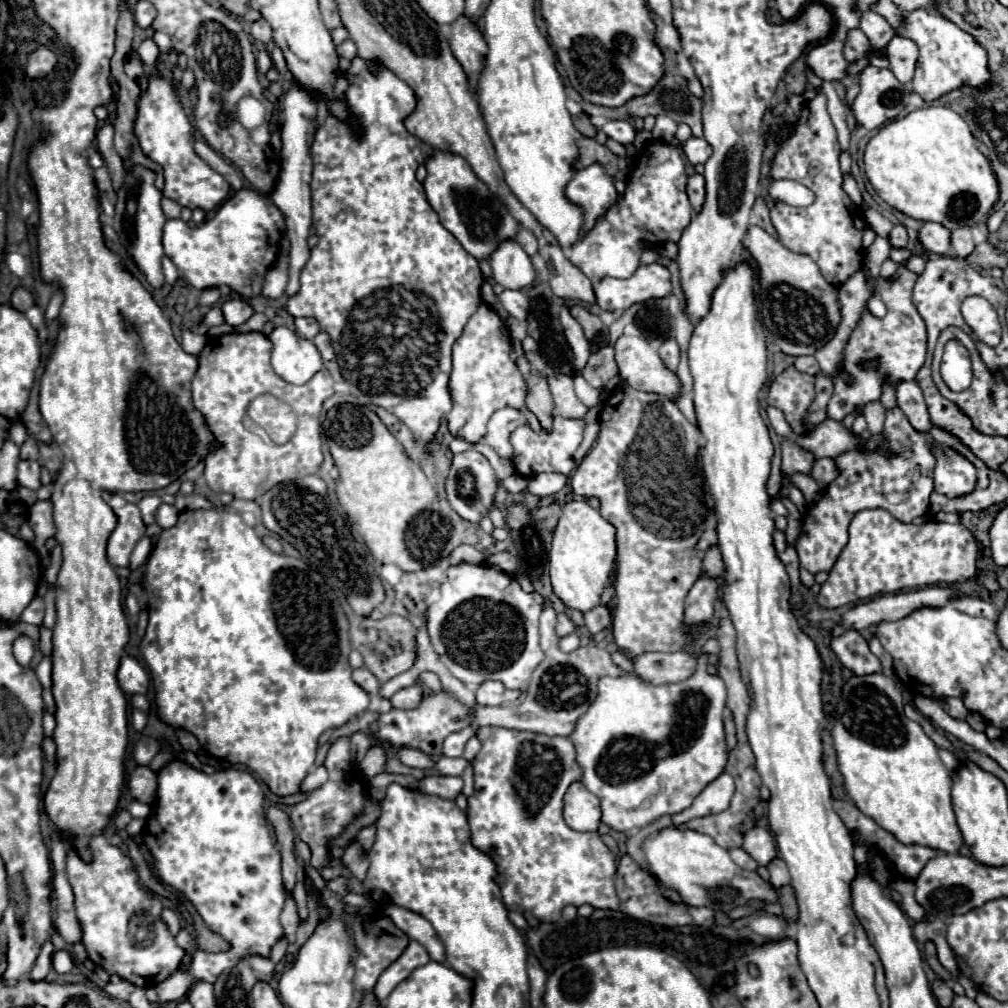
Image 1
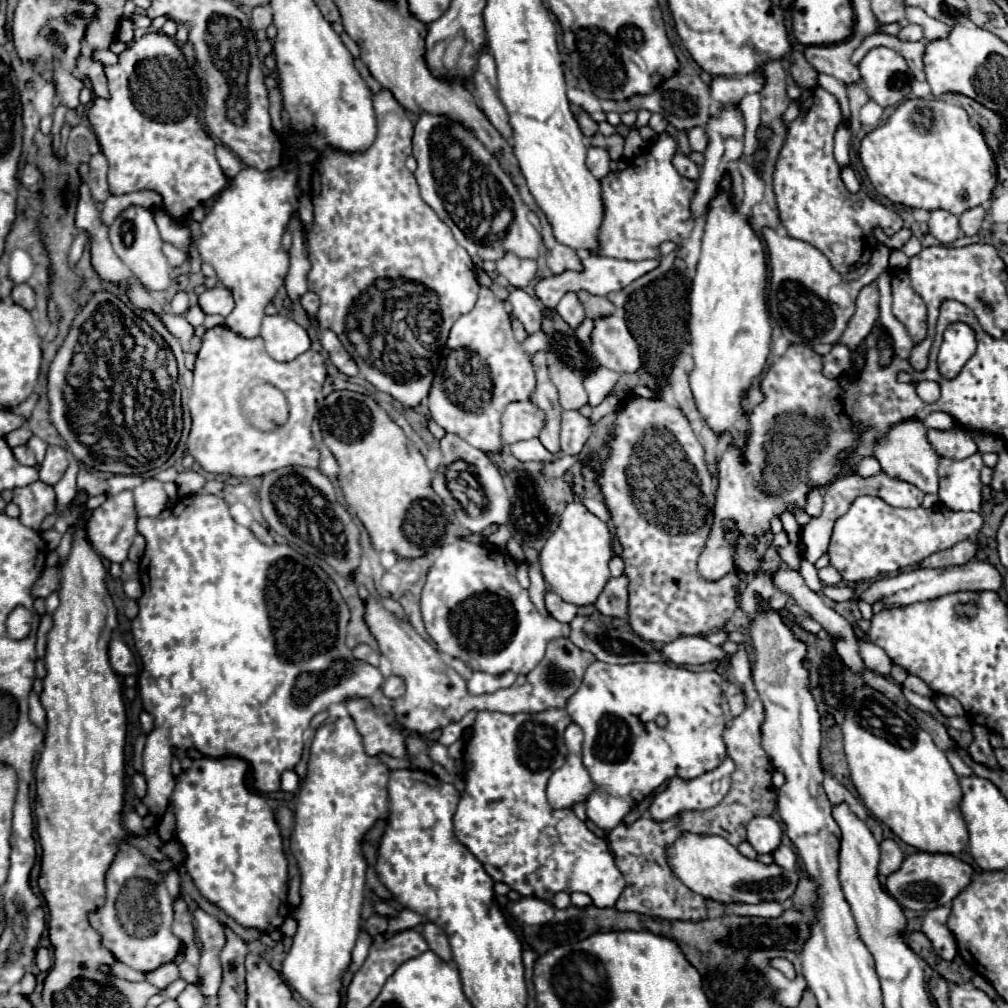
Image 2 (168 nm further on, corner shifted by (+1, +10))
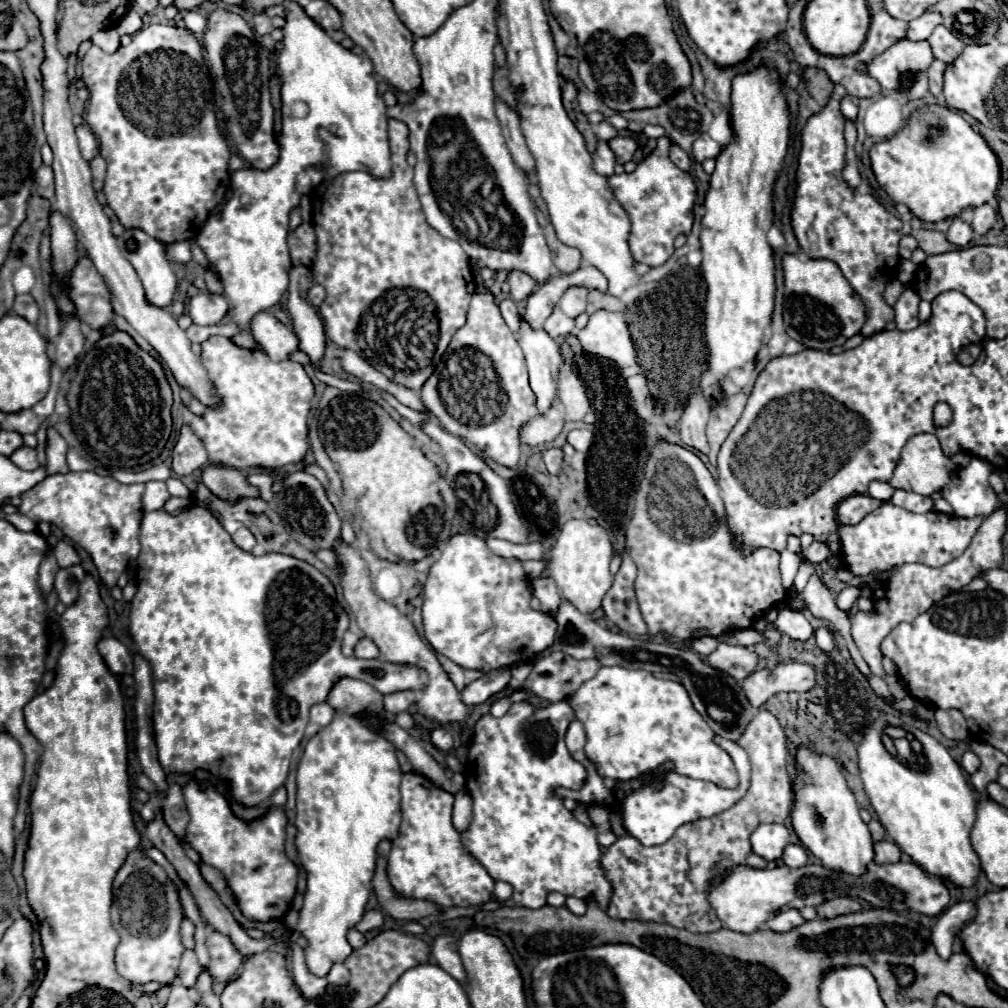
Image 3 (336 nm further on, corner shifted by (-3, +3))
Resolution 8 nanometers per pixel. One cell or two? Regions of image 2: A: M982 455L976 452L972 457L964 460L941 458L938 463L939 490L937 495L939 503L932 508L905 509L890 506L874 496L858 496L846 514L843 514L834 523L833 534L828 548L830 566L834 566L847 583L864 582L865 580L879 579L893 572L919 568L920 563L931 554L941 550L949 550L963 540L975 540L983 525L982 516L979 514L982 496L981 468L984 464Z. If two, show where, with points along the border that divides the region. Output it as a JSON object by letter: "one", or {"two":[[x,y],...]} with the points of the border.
{"A":{"two":[[939,503],[950,509],[978,512]]}}

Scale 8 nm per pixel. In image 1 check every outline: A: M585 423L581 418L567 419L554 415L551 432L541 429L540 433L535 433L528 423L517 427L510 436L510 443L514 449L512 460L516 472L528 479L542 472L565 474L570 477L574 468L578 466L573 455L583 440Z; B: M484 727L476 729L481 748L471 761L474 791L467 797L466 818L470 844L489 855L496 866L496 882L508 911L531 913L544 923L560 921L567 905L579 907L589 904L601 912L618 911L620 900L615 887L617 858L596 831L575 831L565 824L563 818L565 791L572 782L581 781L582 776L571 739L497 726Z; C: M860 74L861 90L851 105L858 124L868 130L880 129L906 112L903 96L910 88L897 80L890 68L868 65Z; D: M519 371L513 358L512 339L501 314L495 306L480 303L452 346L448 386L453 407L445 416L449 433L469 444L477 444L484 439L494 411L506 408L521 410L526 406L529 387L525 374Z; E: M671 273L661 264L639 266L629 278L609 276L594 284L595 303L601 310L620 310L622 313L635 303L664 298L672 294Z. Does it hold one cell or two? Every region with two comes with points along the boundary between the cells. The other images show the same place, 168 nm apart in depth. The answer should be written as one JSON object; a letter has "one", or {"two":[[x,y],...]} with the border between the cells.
{"A":"one","B":"one","C":"one","D":"one","E":"one"}

